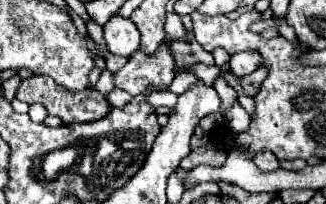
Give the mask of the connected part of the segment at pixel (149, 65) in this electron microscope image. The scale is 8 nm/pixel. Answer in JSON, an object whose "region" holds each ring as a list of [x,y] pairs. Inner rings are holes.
{"region":[[[161,48],[155,56],[145,56],[143,52],[135,52],[129,62],[115,72],[115,88],[121,88],[129,94],[147,92],[147,88],[155,88],[157,92],[165,92],[167,84],[175,78],[175,58],[169,50]]]}

